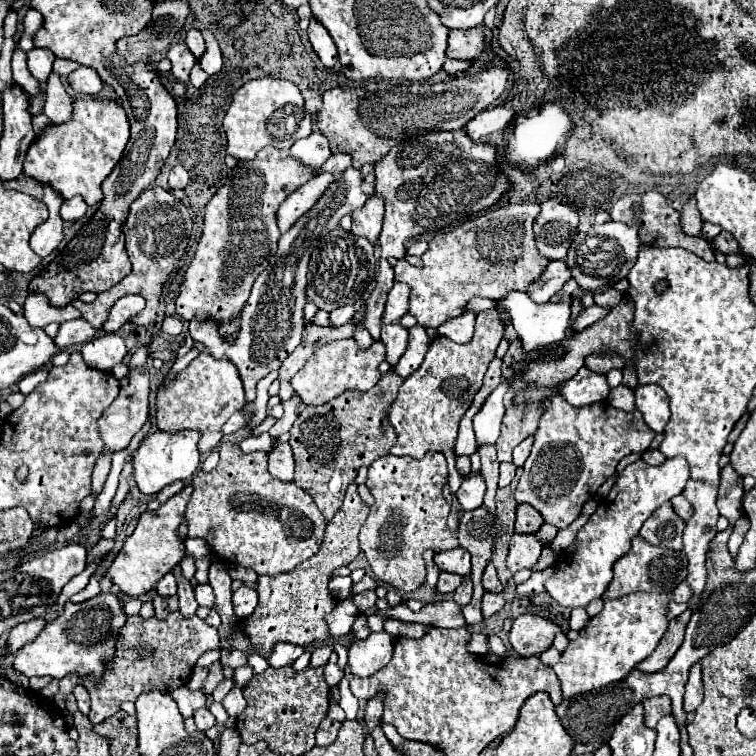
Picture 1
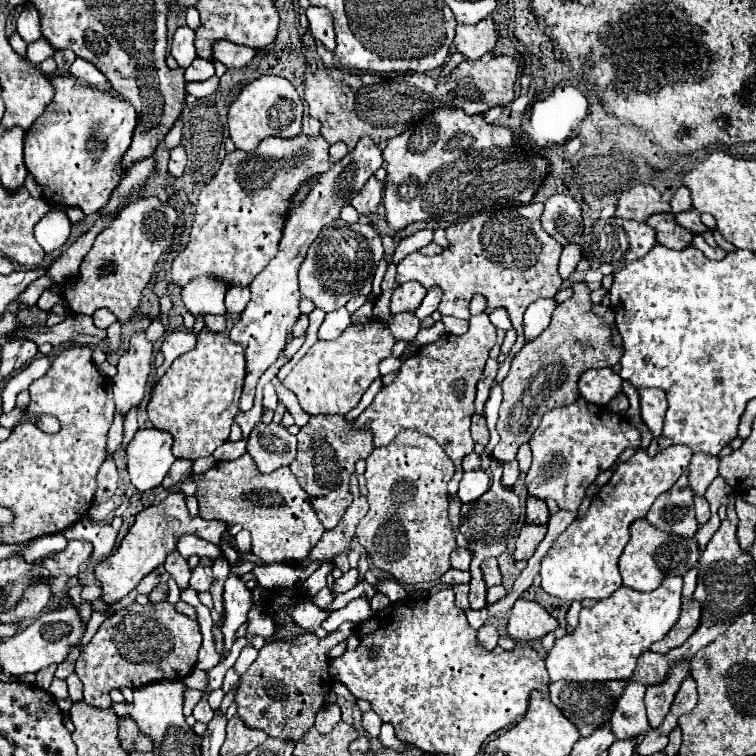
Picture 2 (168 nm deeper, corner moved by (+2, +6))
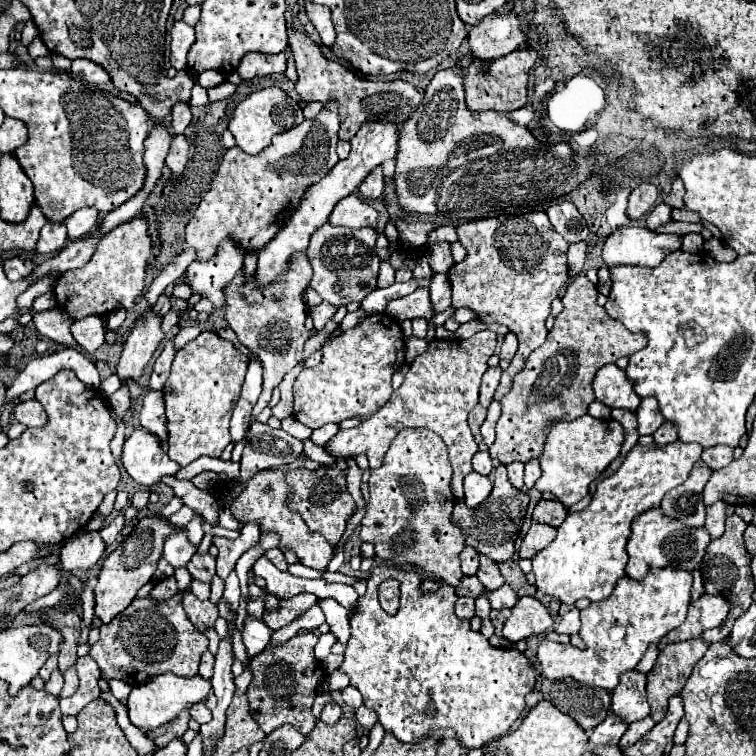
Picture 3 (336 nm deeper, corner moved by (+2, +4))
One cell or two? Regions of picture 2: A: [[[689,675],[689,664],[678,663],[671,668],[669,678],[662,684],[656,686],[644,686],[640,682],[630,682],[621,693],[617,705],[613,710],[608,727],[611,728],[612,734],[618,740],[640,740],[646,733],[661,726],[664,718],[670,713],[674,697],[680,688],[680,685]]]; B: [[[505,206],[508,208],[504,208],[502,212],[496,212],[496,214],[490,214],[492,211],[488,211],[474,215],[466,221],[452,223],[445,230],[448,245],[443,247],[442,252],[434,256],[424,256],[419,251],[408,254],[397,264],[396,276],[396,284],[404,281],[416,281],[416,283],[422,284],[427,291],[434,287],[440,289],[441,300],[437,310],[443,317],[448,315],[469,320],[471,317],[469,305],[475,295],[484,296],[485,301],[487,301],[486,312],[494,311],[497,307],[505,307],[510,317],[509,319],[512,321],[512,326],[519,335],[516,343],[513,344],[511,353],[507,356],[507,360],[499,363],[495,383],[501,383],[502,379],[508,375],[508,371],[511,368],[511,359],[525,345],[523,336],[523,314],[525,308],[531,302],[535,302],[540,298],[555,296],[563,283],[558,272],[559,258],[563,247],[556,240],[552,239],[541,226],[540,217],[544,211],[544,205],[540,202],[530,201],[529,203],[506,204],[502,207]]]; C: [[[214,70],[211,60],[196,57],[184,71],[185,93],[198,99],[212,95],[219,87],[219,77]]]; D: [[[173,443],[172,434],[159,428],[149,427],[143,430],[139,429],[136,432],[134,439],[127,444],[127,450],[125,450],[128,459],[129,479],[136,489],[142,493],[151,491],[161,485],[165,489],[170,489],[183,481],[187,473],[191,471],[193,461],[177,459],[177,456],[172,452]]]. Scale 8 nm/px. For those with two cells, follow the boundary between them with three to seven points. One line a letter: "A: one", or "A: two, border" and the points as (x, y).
A: two, border (646, 686), (643, 698), (644, 709), (647, 722), (652, 728)
B: one
C: two, border (215, 75), (202, 81), (188, 81), (186, 83)
D: two, border (176, 458), (168, 471), (161, 484)

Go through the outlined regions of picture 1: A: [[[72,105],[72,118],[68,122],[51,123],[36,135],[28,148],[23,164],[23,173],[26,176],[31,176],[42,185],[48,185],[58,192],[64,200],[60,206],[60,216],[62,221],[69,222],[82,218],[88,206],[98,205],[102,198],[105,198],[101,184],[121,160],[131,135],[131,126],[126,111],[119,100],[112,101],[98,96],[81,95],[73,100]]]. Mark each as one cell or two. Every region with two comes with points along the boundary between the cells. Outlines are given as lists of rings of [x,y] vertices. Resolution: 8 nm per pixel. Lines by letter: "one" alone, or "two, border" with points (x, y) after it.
A: two, border (64, 200), (73, 195), (78, 195), (87, 206)

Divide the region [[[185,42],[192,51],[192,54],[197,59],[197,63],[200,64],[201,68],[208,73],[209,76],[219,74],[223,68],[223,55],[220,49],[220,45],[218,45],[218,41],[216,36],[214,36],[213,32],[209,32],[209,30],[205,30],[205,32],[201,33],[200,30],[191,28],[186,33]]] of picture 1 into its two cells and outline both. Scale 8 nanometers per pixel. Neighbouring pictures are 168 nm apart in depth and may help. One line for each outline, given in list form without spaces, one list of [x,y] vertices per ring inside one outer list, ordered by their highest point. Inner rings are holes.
[[[193,27],[189,29],[186,33],[185,42],[196,59],[200,60],[200,57],[204,55],[204,52],[206,52],[207,49],[206,42],[204,41],[200,30]]]
[[[208,29],[202,33],[202,37],[206,42],[207,49],[204,55],[200,57],[200,60],[197,60],[197,63],[200,64],[201,68],[203,68],[209,76],[219,74],[223,68],[223,55],[217,38],[214,36],[214,33],[209,32]]]

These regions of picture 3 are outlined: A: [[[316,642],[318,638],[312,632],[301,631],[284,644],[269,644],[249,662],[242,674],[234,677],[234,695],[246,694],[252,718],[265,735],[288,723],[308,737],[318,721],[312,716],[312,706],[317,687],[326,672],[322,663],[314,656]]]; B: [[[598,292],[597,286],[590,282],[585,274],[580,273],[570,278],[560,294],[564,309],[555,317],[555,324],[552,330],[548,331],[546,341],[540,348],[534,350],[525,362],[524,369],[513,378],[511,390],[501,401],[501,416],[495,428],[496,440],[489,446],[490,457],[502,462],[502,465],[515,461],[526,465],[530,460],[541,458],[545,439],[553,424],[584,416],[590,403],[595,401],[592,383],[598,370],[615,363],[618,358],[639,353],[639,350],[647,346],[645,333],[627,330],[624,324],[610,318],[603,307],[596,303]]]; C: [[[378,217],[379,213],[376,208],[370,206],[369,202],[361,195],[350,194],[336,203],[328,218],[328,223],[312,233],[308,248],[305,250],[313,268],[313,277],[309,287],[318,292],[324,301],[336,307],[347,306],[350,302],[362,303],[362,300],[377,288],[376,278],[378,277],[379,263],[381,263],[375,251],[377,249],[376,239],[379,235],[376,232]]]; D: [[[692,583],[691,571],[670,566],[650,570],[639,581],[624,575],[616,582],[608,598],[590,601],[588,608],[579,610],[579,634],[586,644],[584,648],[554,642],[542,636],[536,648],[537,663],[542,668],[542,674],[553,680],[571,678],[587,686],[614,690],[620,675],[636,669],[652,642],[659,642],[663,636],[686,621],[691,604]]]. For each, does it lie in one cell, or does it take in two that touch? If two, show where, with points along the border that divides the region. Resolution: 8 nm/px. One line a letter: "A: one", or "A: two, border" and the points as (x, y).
A: two, border (246, 667), (252, 673), (252, 676), (245, 693)
B: one
C: two, border (328, 223), (354, 229), (375, 229)
D: one

